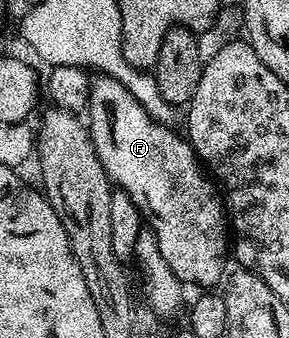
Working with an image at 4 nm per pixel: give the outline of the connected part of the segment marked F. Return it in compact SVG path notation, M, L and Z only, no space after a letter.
M103 73L93 74L91 81L86 126L98 153L98 161L102 161L102 169L106 169L109 180L119 190L130 193L130 199L134 205L138 205L147 226L157 235L162 257L181 282L185 285L197 283L200 289L213 288L210 286L223 280L226 249L230 247L226 205L217 186L216 189L214 187L215 182L206 174L187 138L181 132L179 135L171 131L173 128L169 124L160 123L150 113L146 113L144 106L126 85Z

